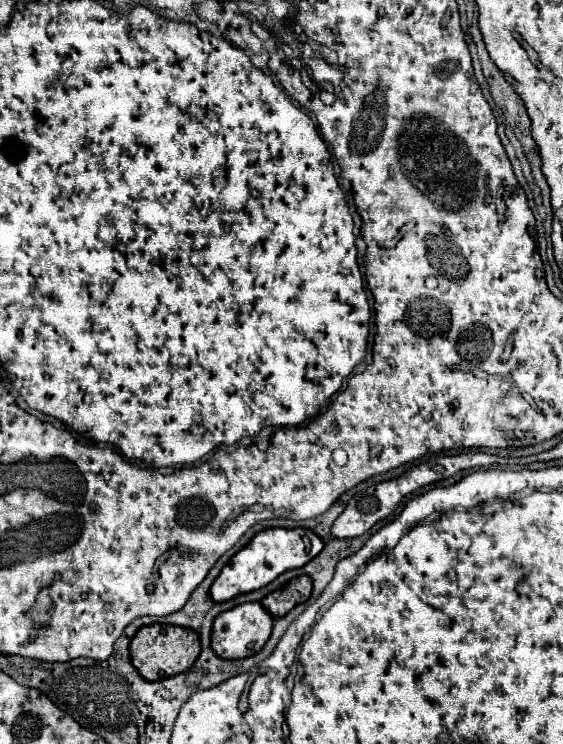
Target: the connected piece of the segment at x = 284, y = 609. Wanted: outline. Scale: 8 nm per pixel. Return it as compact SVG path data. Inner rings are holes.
M307 574L293 578L289 584L285 584L283 588L271 592L269 596L263 598L263 606L275 616L283 616L287 614L295 604L305 602L311 596L311 578Z

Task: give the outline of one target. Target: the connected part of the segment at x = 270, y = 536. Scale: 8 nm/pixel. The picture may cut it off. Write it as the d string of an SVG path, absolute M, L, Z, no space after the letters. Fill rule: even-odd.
M267 528L267 530L261 530L221 570L221 574L213 582L211 598L215 602L225 602L225 600L229 600L229 598L233 598L237 594L263 588L265 584L275 580L275 576L283 574L285 570L305 566L309 560L313 560L323 550L323 546L325 546L323 540L315 532L309 532L309 530L303 530L303 528ZM305 536L309 540L305 540Z

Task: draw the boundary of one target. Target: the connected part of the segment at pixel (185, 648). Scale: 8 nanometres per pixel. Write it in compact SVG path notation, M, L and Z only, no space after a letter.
M151 624L151 626L143 626L135 634L135 638L131 640L129 652L131 652L131 662L137 668L137 672L145 680L155 682L165 676L175 676L175 674L189 670L201 652L201 642L199 642L199 634L191 628L169 626L169 624Z

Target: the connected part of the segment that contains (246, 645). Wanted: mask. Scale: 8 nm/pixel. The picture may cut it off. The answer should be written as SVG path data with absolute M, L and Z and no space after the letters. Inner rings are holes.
M245 602L239 604L227 612L221 612L215 622L213 622L213 636L211 636L211 648L215 650L217 656L235 660L235 658L247 658L257 654L267 638L271 636L273 628L273 616L259 604L259 602Z

